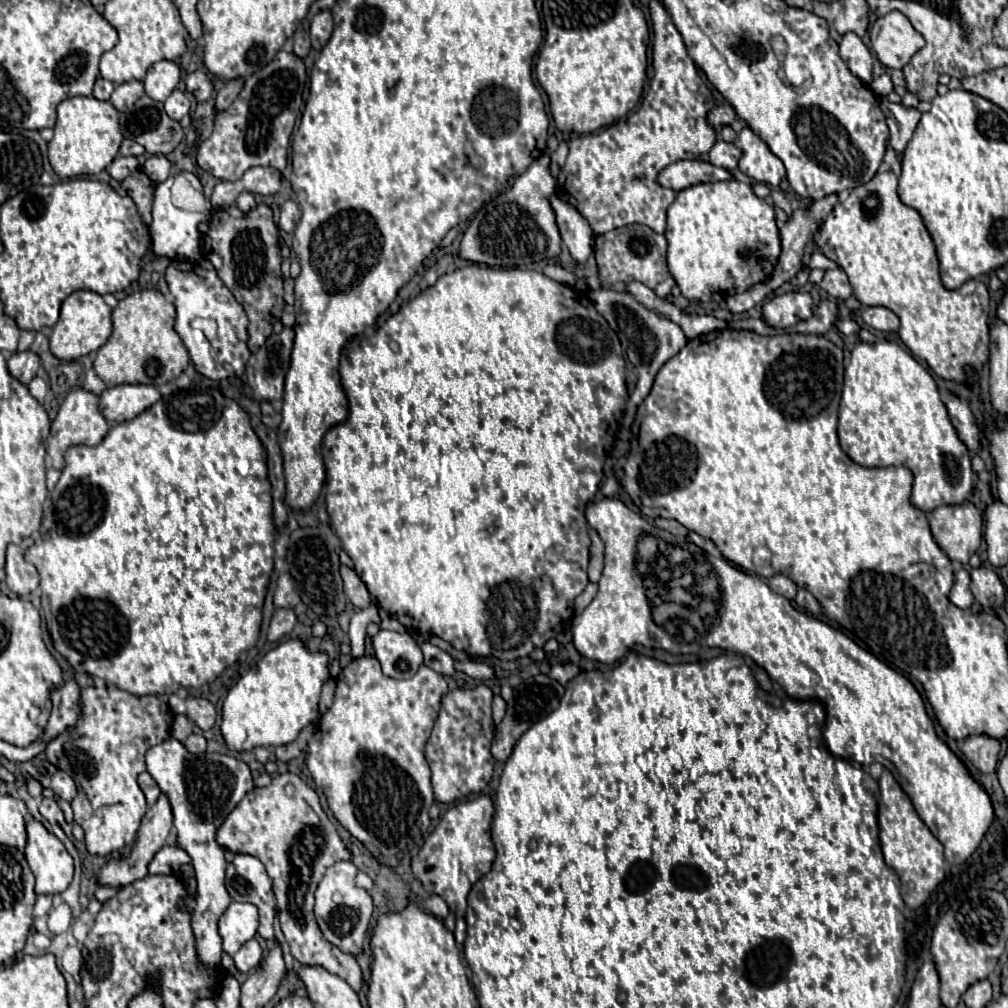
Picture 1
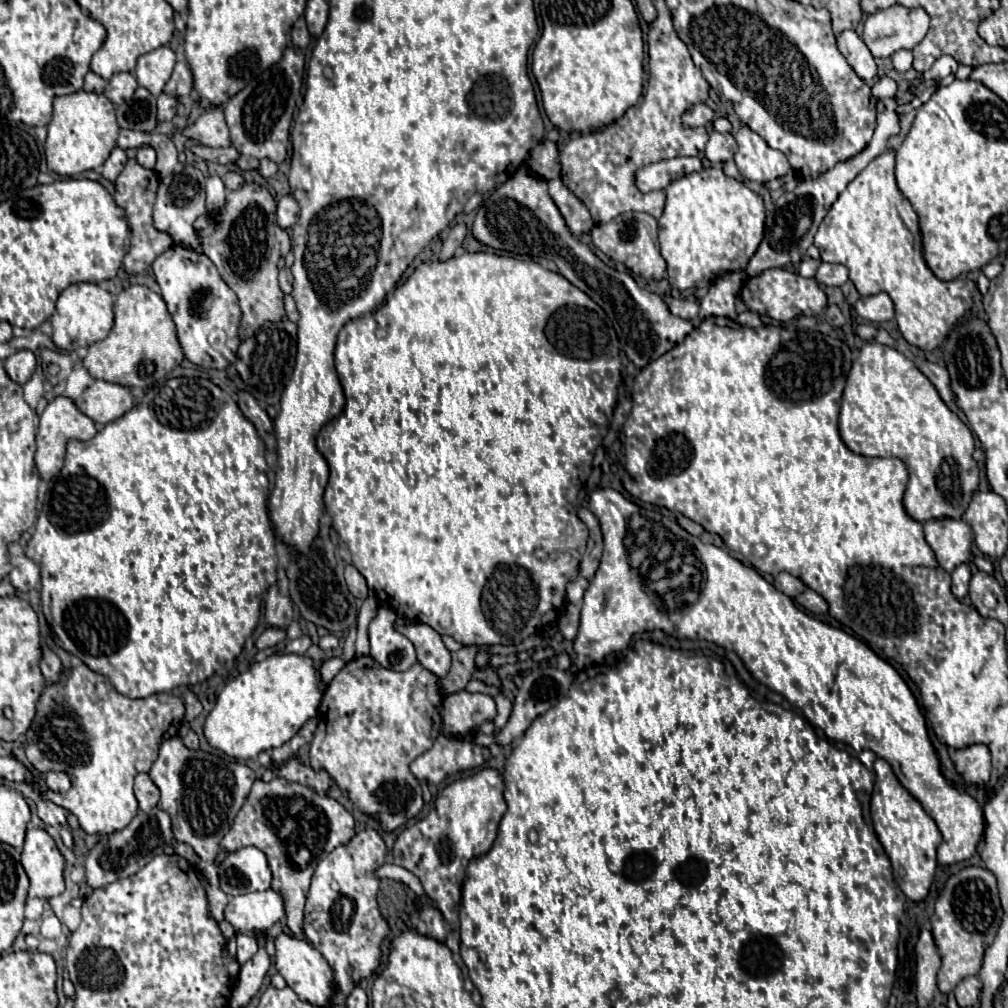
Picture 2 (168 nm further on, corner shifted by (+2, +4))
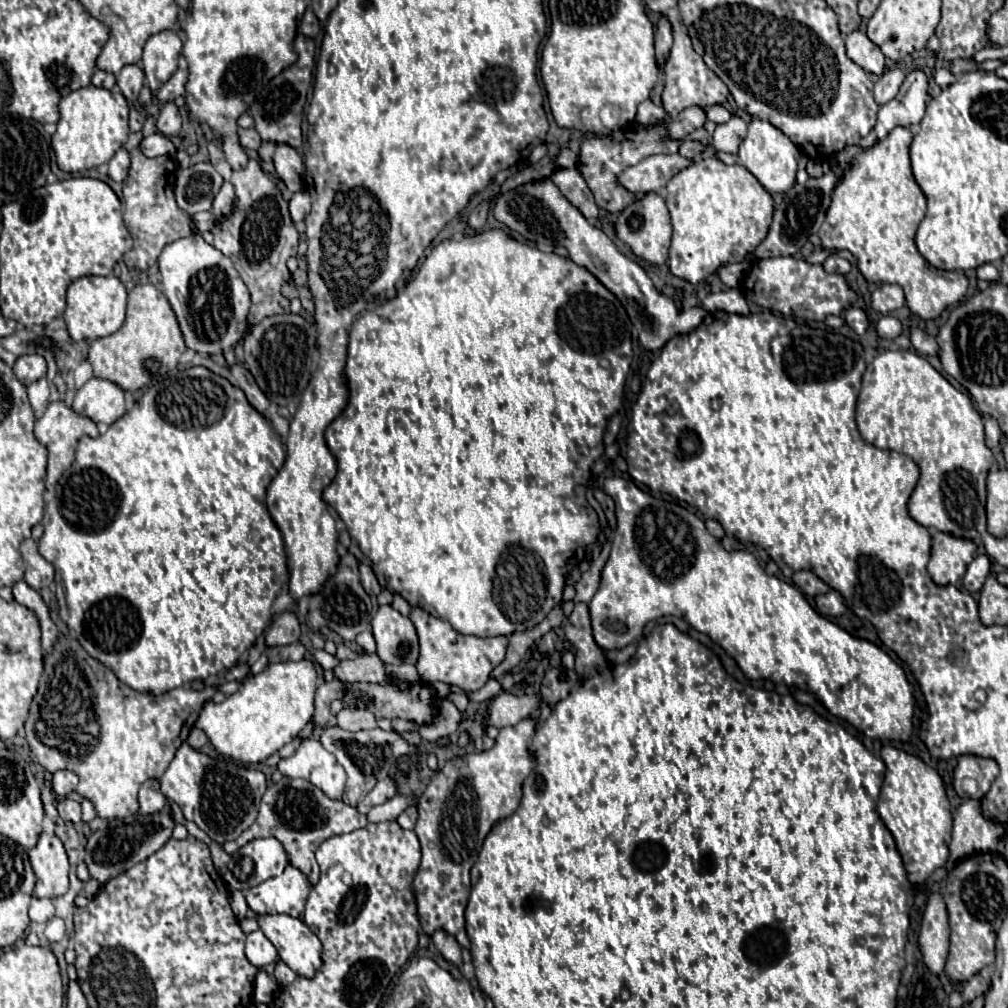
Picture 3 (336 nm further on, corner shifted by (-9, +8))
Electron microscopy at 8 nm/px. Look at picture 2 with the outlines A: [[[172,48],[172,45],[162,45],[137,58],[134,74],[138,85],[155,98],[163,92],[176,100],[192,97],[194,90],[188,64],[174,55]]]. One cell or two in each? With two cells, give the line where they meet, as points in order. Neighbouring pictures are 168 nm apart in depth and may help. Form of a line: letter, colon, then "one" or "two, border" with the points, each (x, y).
A: two, border (179, 58), (163, 86), (163, 91)

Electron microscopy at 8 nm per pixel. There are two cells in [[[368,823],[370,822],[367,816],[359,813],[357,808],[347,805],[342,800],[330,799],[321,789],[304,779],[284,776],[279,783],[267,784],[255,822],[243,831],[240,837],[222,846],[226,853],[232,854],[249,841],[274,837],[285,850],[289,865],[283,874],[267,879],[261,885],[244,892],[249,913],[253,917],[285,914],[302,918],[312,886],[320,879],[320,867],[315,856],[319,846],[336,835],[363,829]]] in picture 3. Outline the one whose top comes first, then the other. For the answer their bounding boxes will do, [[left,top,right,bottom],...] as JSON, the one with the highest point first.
[[222,776,370,886],[244,864,311,918]]

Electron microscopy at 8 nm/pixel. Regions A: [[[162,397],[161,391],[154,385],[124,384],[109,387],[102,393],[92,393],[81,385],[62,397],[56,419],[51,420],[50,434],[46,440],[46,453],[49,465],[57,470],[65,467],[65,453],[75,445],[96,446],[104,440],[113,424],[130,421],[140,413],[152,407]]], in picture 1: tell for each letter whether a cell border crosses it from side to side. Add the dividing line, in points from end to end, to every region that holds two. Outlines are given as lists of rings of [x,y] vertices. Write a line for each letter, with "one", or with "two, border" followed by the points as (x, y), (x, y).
A: two, border (99, 394), (101, 414), (111, 425)

